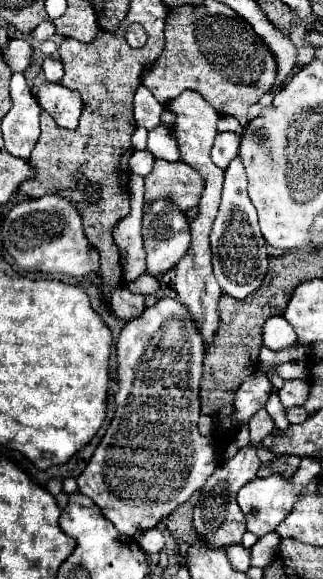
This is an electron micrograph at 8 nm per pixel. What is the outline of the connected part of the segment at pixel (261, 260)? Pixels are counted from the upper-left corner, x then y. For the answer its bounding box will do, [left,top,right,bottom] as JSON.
[210,156,268,300]

